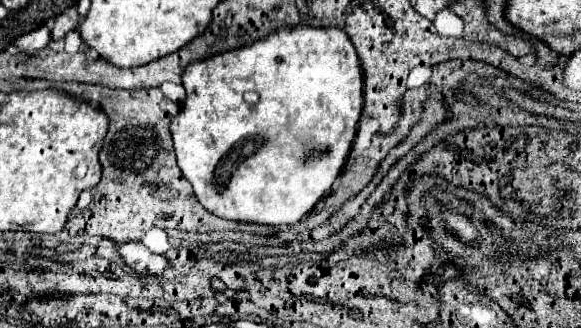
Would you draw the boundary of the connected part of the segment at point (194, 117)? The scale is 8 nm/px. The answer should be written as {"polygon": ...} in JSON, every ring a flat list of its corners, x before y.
{"polygon":[[299,25,299,27,285,27,283,31,273,31,271,35,251,45,213,55,211,59,201,59,199,63,191,63,191,67,187,67,187,71,183,73,183,87,187,91,187,97,179,107,179,113,171,121,171,135,175,143,179,169,189,179,199,203,207,211,223,219,249,221,249,223,259,223,259,225,293,225,317,205,317,201,331,189,331,185,339,177,349,157,353,139,357,135,359,117,363,111,363,77,361,77,359,57,351,39,339,27,319,29,311,25]]}

